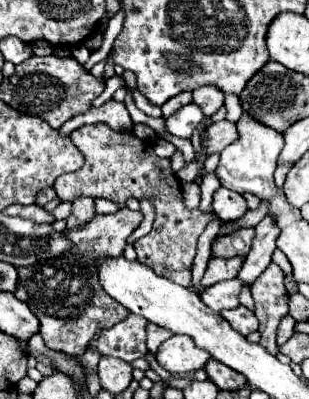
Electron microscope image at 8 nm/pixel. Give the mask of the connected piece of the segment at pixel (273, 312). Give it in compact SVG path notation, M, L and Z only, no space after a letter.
M269 265L265 273L251 285L251 293L255 299L255 315L259 319L261 345L277 355L279 347L275 343L277 325L283 315L289 311L289 293L283 285L283 271L279 265Z

